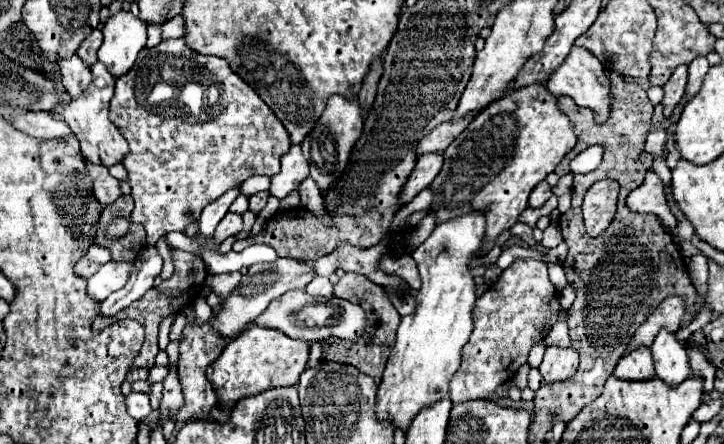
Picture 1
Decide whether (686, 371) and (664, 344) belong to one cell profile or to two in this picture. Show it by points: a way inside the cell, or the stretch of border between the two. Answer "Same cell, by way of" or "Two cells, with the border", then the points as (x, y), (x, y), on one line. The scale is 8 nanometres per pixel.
Same cell, by way of (678, 357)

